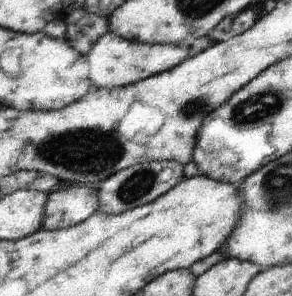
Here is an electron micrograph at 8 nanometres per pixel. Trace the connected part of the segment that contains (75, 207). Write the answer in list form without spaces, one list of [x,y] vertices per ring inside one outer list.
[[[86,185],[55,189],[48,193],[42,229],[54,231],[84,222],[98,211],[97,190]]]

